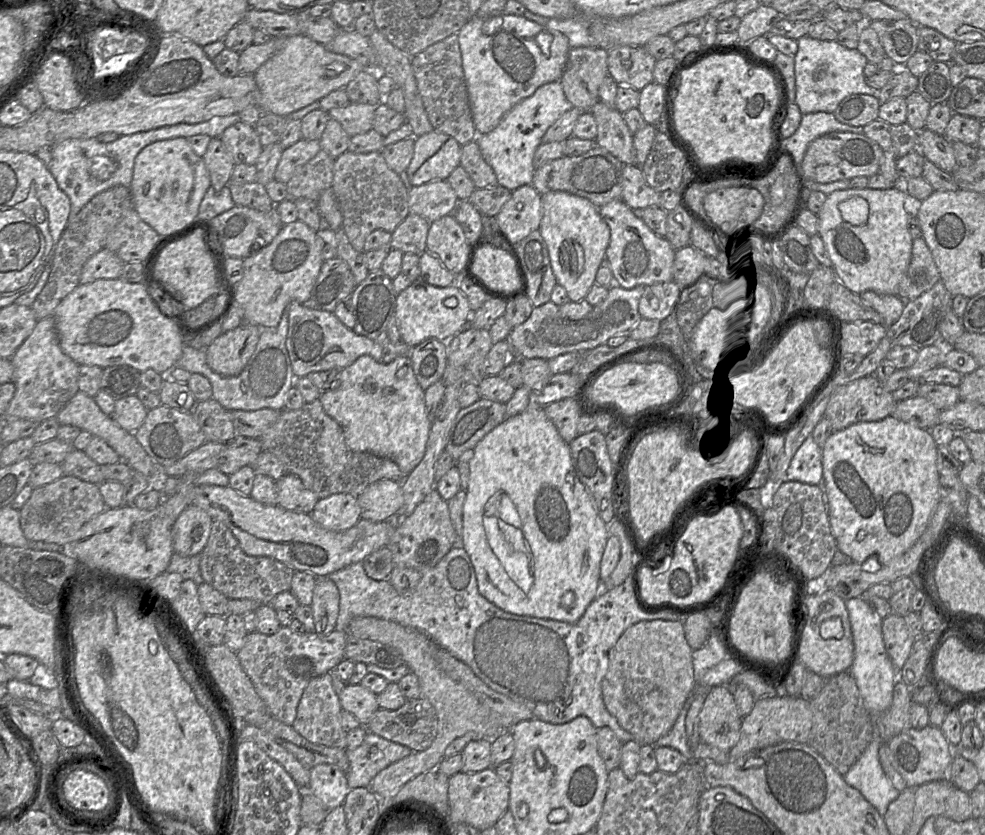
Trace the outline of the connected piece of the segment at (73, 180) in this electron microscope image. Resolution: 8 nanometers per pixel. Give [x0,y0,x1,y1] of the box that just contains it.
[48,114,241,220]

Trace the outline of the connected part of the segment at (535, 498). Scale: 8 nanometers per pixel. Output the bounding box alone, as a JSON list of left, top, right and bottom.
[462,404,608,624]

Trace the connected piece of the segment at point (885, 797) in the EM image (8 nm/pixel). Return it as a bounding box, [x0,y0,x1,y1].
[843,728,900,816]

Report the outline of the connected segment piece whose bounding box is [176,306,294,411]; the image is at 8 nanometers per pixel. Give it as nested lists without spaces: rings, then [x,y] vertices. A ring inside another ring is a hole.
[[[288,306],[282,313],[276,328],[261,328],[256,349],[248,363],[237,376],[226,377],[213,371],[206,362],[203,349],[195,349],[190,345],[183,346],[183,352],[176,366],[192,373],[205,376],[212,386],[212,398],[227,410],[255,411],[259,409],[285,410],[287,393],[294,387],[294,374],[291,360],[286,348],[289,327]]]

